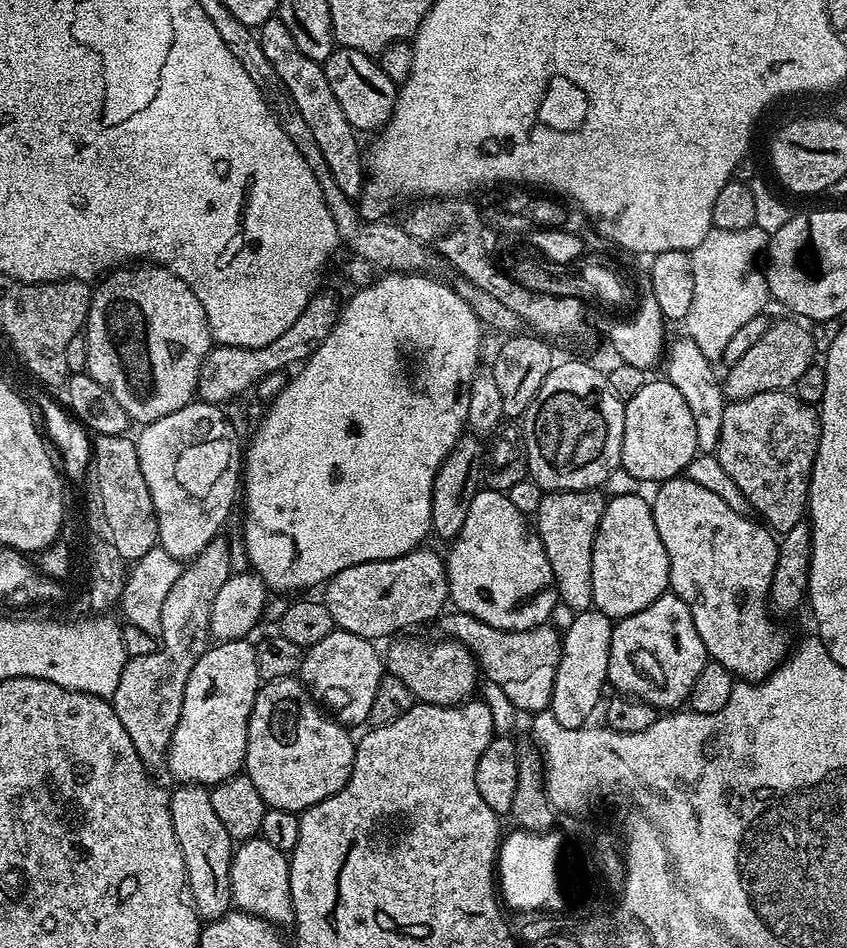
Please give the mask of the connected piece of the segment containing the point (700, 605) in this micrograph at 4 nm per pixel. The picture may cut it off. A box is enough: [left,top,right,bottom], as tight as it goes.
[650,474,790,682]

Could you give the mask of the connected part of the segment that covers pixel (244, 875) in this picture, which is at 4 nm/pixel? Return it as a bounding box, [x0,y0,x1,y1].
[230,838,293,925]

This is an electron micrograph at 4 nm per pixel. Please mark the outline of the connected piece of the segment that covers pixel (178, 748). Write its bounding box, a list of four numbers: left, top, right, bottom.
[166,639,261,786]

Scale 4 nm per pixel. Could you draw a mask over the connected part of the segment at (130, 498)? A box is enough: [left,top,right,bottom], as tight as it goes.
[91,435,158,562]

